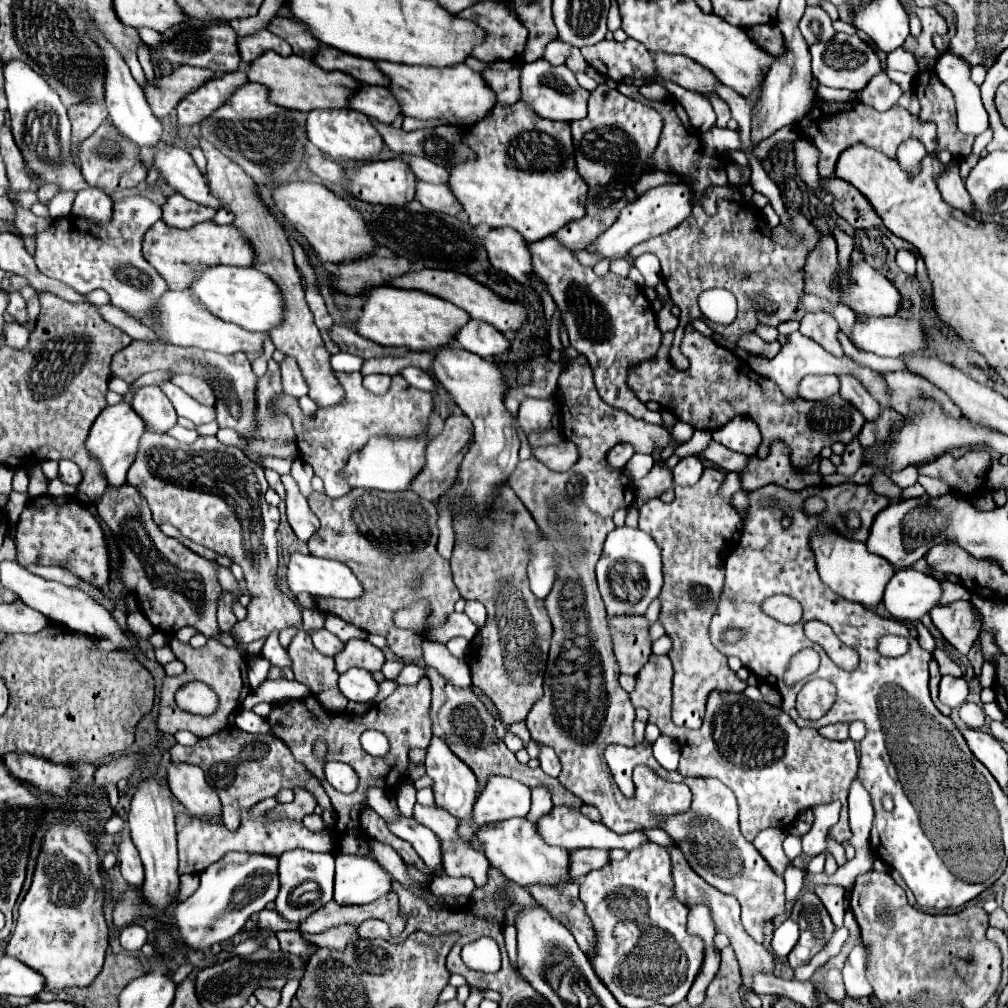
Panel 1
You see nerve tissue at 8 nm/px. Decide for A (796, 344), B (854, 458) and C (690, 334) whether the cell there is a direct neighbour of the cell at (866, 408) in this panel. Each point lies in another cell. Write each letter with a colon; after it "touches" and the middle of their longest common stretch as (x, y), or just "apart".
A: touches (863, 385)
B: apart
C: touches (854, 406)

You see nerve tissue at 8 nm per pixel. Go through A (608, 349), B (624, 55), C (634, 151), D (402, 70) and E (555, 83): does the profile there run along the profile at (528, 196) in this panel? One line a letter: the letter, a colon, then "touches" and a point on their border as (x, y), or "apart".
A: touches (540, 239)
B: apart
C: touches (580, 178)
D: touches (479, 119)
E: touches (540, 115)

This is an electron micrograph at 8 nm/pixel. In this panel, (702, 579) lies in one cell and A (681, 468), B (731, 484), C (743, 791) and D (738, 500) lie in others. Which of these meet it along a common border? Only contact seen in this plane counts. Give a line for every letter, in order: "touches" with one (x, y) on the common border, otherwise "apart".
A: touches (691, 484)
B: touches (719, 486)
C: touches (706, 700)
D: touches (736, 511)

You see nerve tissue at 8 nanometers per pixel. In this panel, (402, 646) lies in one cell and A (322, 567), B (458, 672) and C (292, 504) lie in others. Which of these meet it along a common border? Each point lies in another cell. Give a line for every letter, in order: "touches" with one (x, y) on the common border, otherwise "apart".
A: touches (349, 569)
B: touches (422, 648)
C: touches (312, 535)

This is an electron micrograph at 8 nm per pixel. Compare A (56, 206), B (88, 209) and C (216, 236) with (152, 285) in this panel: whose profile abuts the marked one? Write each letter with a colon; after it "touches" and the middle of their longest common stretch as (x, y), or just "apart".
A: touches (61, 216)
B: touches (93, 218)
C: touches (147, 261)

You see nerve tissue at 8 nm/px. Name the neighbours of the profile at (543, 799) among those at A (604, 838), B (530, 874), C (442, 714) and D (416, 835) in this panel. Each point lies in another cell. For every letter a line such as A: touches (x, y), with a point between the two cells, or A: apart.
A: touches (545, 815)
B: touches (530, 820)
C: touches (549, 791)
D: apart

